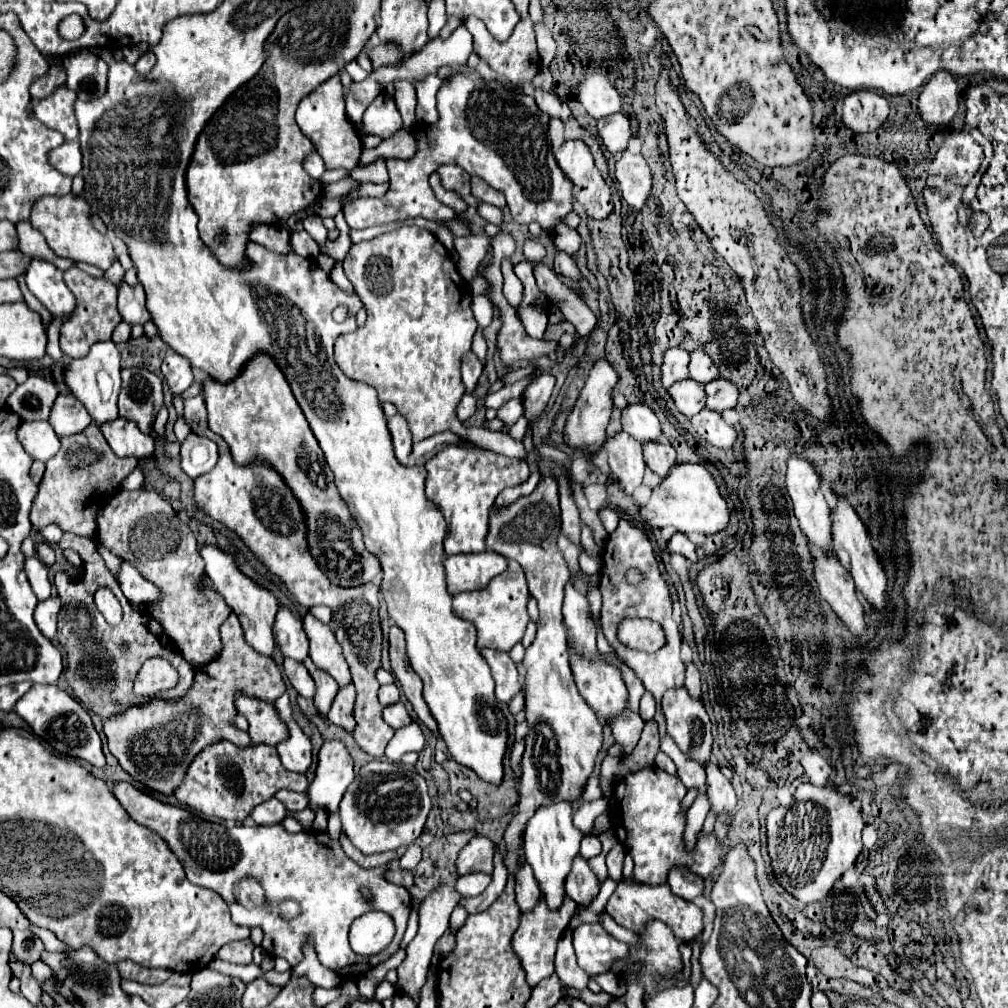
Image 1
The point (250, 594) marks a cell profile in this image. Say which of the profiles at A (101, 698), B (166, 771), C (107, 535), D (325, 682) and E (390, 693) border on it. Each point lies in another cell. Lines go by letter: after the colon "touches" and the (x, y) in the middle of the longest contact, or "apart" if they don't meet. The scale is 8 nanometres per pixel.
A: apart
B: touches (244, 638)
C: touches (224, 598)
D: apart
E: apart

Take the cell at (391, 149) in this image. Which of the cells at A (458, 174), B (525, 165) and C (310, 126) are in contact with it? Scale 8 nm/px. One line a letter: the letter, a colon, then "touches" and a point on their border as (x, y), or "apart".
A: apart
B: touches (404, 159)
C: touches (359, 158)

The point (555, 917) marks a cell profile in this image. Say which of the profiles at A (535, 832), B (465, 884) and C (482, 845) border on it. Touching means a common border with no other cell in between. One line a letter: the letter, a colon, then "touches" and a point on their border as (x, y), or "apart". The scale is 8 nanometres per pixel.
A: touches (549, 905)
B: apart
C: apart

